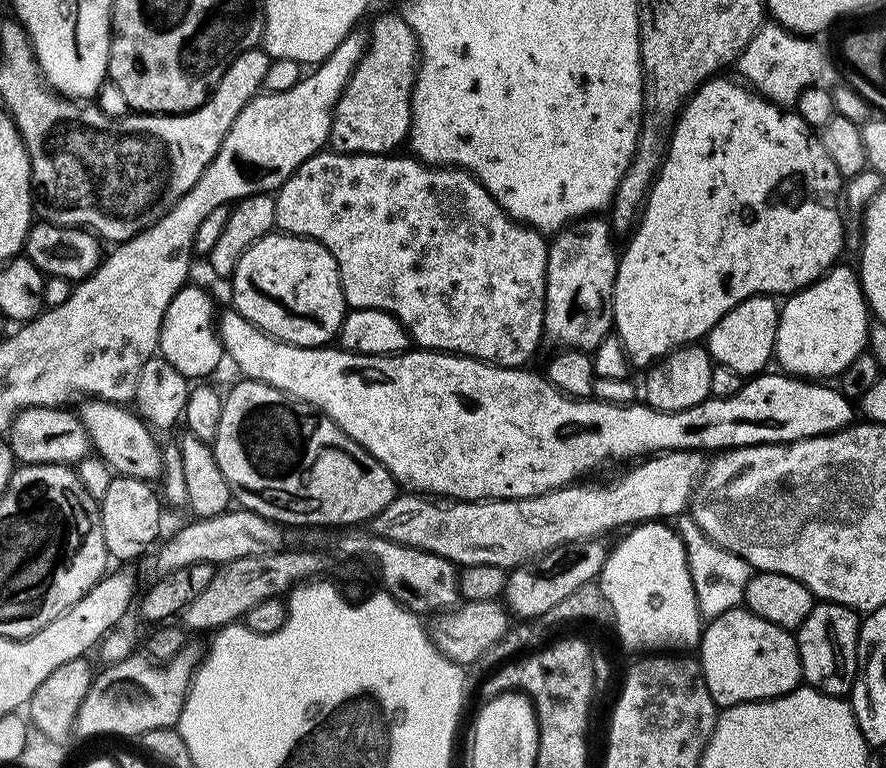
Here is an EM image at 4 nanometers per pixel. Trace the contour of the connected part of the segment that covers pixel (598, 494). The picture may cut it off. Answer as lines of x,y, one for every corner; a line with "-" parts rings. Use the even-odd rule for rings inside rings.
661,452
632,467
636,466
613,484
580,482
525,500
441,502
423,494
400,494
370,521
370,530
390,542
438,554
457,566
485,564
511,570
545,552
603,537
603,532
615,528
679,517
693,503
706,456
702,452

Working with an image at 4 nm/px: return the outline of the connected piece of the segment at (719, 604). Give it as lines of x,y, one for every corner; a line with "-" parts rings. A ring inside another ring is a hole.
681,515
675,521
674,527
684,543
690,578
694,582
694,594
700,607
701,617
720,616
732,608
741,607
748,580
754,574
748,563
741,556
735,556
733,552
718,546
696,525
691,515

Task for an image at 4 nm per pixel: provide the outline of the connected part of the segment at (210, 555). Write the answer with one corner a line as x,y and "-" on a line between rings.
237,507
218,514
217,516
202,516
189,519
185,528
180,528
164,545
159,545
160,553
156,556
157,573
173,572
182,566
190,566
194,562
221,565
234,562
234,558
257,556
281,547
281,525
262,518
246,508

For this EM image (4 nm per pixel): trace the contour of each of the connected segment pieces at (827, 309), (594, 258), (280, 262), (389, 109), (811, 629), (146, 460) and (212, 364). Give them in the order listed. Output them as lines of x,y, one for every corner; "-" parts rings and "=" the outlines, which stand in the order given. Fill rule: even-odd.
840,267
829,268
819,280
783,301
774,360
785,373
813,382
839,378
850,362
869,347
870,309
860,289
859,275
853,269
851,272
=
600,214
574,220
551,237
544,283
543,339
556,344
552,346
567,346
591,353
602,338
611,335
615,327
613,288
618,263
618,248
612,245
612,240
611,223
=
287,234
264,236
242,254
230,283
231,307
276,340
303,348
323,348
339,337
346,305
338,262
316,240
=
384,12
366,36
364,56
332,110
328,144
334,152
392,154
408,139
412,125
412,85
416,83
416,37
403,15
=
827,602
813,603
810,614
806,614
806,622
802,622
794,632
802,680
807,687
841,698
851,693
856,681
856,655
861,623
861,617
852,608
=
95,398
85,399
81,404
84,405
78,408
78,415
82,426
88,431
88,439
113,473
149,482
159,477
164,469
161,441
152,437
153,429
131,407
=
185,286
180,289
178,294
174,294
174,298
162,318
158,352
166,362
170,362
170,366
174,366
174,370
178,370
178,374
187,376
189,381
196,382
201,378
208,378
208,375
219,366
220,359
222,361
225,359
226,353
222,345
220,345
220,333
217,325
214,323
214,312
212,316
211,294
204,288
192,287

